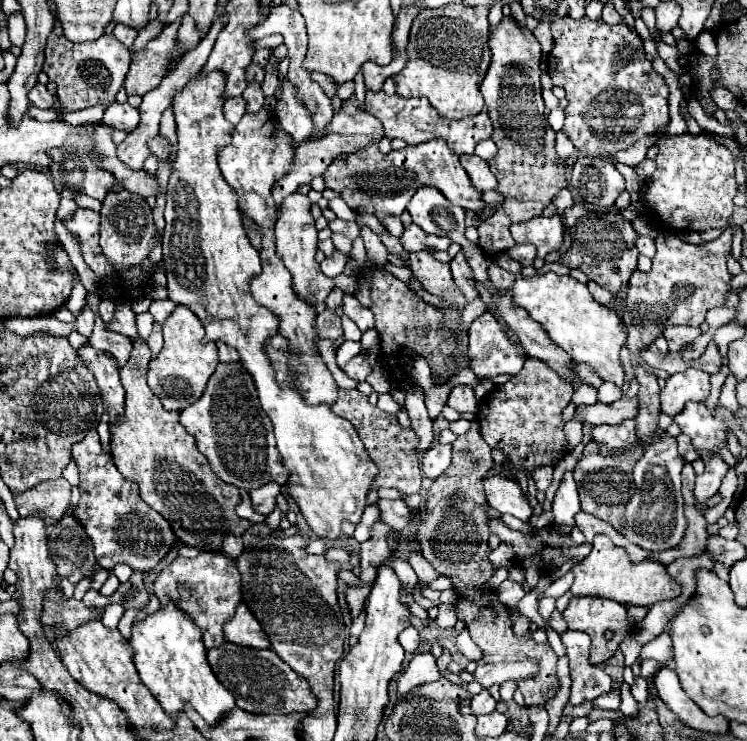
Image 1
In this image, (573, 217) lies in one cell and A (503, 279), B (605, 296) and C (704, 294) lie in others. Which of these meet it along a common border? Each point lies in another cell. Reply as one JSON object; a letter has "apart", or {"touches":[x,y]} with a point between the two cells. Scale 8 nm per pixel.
{"A":"apart","B":{"touches":[602,287]},"C":{"touches":[628,279]}}

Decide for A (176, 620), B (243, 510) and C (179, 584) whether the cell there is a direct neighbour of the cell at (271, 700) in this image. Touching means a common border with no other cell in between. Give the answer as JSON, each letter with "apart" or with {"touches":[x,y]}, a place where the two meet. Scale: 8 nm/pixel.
{"A":{"touches":[220,681]},"B":"apart","C":{"touches":[217,647]}}

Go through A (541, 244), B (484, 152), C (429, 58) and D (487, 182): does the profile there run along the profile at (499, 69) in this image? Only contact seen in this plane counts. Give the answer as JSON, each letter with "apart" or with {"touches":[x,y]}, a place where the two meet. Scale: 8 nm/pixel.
{"A":{"touches":[517,223]},"B":{"touches":[496,147]},"C":{"touches":[487,69]},"D":{"touches":[494,175]}}

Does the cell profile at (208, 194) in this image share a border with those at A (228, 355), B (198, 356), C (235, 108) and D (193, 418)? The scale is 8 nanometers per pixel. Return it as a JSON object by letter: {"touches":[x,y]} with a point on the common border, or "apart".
{"A":{"touches":[230,346]},"B":{"touches":[200,321]},"C":{"touches":[224,114]},"D":{"touches":[268,417]}}

